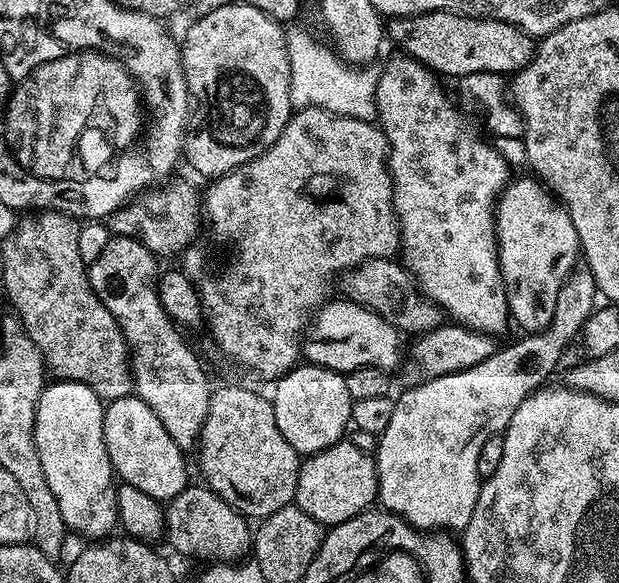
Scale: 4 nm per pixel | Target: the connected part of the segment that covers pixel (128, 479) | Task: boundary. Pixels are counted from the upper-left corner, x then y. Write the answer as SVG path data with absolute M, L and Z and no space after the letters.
M123 396L105 407L104 437L112 471L123 483L161 502L172 500L183 488L189 487L185 453L176 445L174 438L166 434L166 426L158 422L158 414L154 414L154 410L150 410L139 396Z

